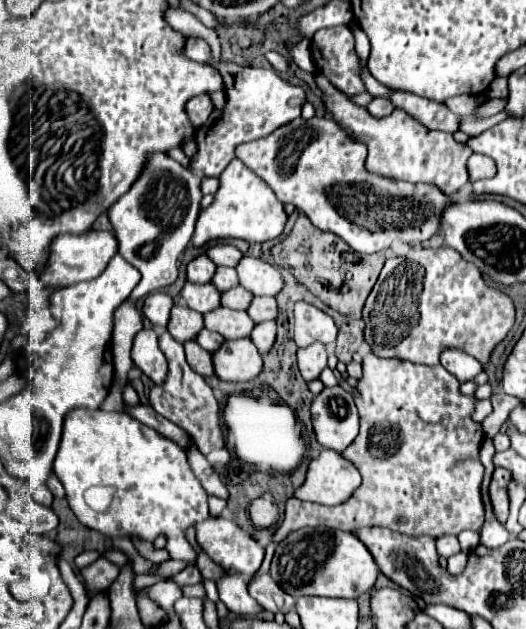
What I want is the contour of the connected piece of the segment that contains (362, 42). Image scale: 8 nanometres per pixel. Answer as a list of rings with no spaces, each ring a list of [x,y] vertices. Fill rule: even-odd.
[[[348,23],[348,27],[352,29],[354,37],[356,37],[356,51],[358,51],[358,57],[362,57],[364,61],[368,59],[368,53],[370,53],[370,43],[368,43],[368,37],[360,31],[360,27],[356,23]]]

